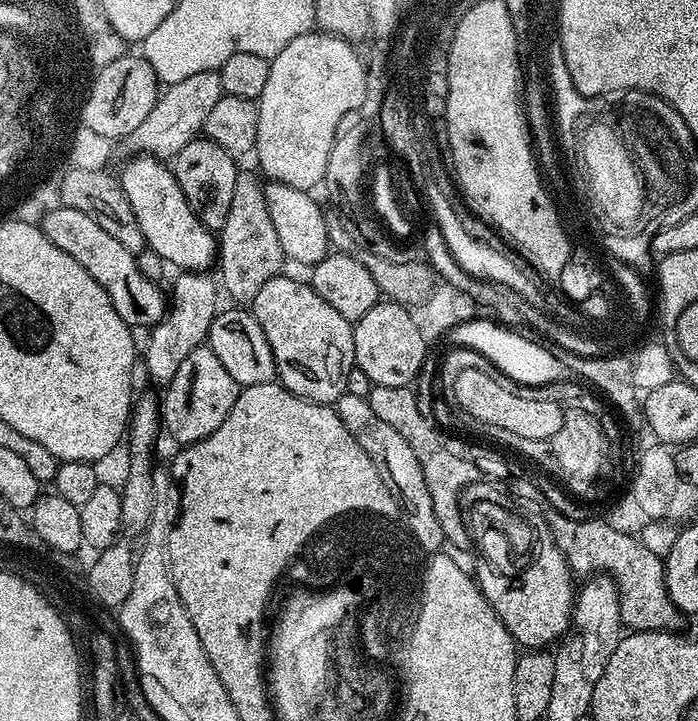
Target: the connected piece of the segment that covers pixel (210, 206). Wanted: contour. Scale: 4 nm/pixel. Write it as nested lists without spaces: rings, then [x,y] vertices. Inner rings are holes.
[[[207,138],[186,142],[186,146],[182,146],[182,150],[178,150],[178,154],[172,157],[172,173],[176,175],[178,186],[182,186],[182,194],[186,194],[186,202],[190,202],[190,210],[194,210],[202,226],[219,230],[226,221],[238,173],[236,164],[237,161],[230,153]]]

